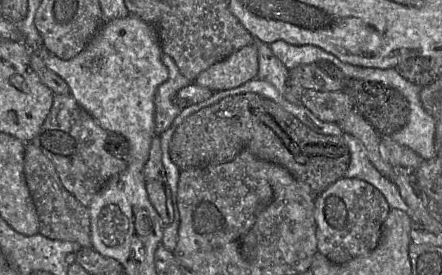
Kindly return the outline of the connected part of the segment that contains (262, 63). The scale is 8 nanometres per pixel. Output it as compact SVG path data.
M253 37L253 43L258 52L258 79L271 83L278 92L289 102L299 104L300 97L295 97L287 86L288 69L273 54L269 44Z

